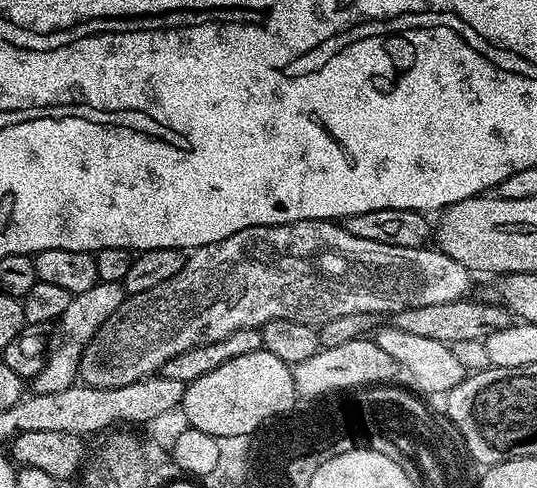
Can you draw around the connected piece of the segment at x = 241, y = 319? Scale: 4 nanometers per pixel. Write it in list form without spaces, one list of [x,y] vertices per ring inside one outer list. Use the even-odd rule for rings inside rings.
[[[300,220],[290,224],[264,224],[255,226],[247,230],[239,230],[231,234],[231,238],[223,238],[219,242],[211,242],[202,248],[194,248],[185,257],[183,270],[175,274],[175,278],[167,278],[167,282],[159,282],[159,286],[154,286],[151,290],[143,290],[134,296],[126,295],[124,302],[99,326],[99,330],[91,338],[91,342],[85,345],[81,355],[81,366],[79,369],[79,380],[86,388],[114,388],[115,386],[127,386],[136,380],[144,380],[145,377],[160,373],[165,364],[171,358],[191,350],[195,346],[204,344],[214,344],[219,340],[225,340],[235,330],[244,328],[256,328],[260,330],[264,324],[272,320],[294,320],[320,326],[331,322],[331,318],[343,318],[343,314],[365,314],[371,312],[380,314],[392,314],[411,310],[415,306],[436,306],[439,302],[455,302],[466,299],[470,295],[469,287],[472,286],[474,277],[469,269],[464,268],[455,258],[443,254],[436,246],[426,246],[423,248],[408,248],[407,246],[387,246],[387,242],[371,242],[371,238],[355,238],[340,223],[331,220]]]

